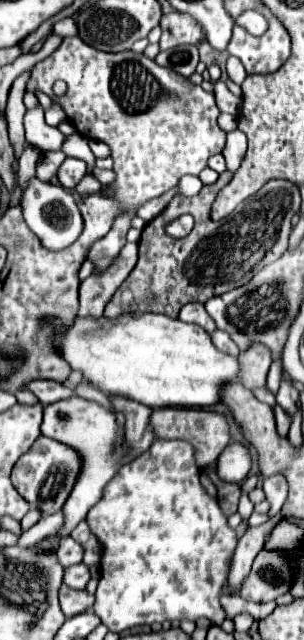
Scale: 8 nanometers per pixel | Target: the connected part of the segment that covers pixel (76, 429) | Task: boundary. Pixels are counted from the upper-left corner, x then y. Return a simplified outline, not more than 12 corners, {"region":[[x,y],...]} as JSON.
{"region":[[78,395],[44,407],[42,435],[82,453],[70,533],[120,469],[124,429]]}

